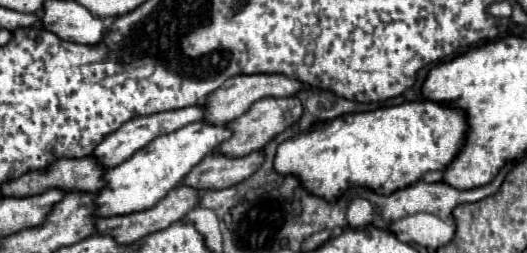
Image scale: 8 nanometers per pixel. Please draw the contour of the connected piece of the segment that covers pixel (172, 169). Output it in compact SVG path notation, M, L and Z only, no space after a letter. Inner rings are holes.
M205 120L159 136L157 140L135 152L125 164L109 168L109 184L97 196L97 204L101 204L97 216L121 216L121 212L139 212L141 208L151 208L153 204L163 200L169 190L181 184L193 166L197 166L207 154L217 150L219 144L223 144L231 136L233 132L227 124L213 126Z

